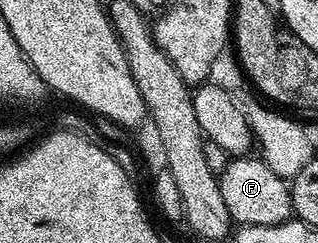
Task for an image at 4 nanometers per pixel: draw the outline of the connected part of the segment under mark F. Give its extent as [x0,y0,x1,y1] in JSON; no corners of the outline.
[217,157,293,227]

